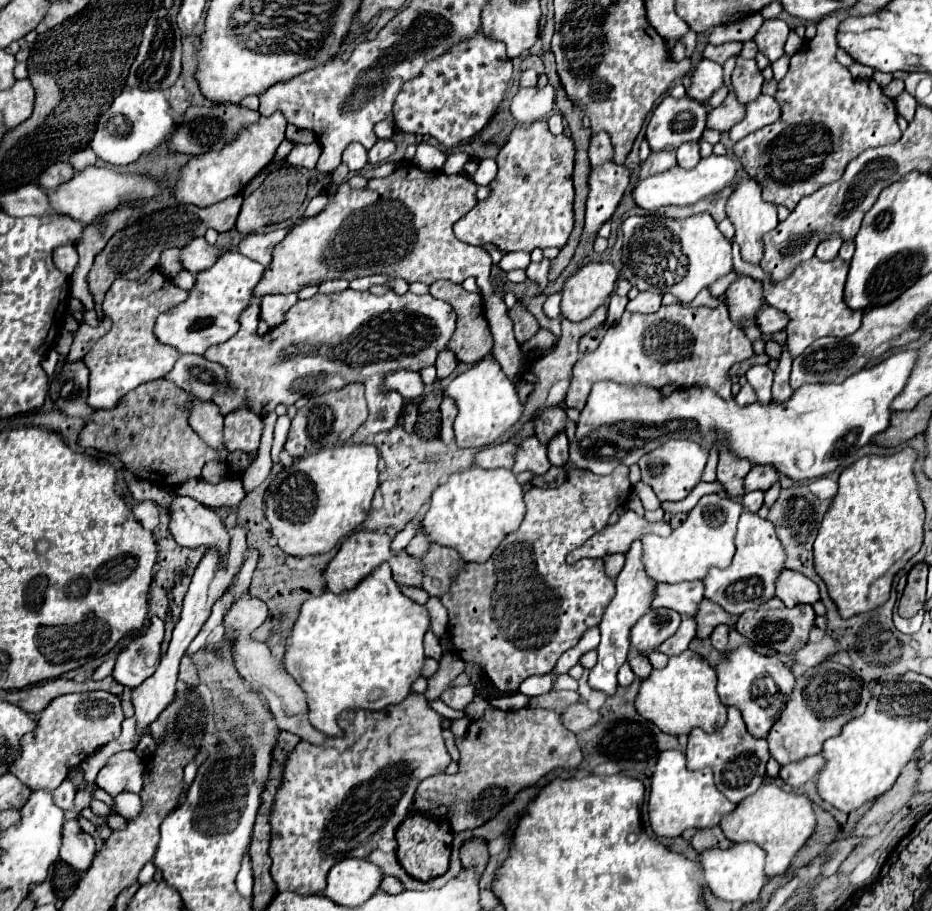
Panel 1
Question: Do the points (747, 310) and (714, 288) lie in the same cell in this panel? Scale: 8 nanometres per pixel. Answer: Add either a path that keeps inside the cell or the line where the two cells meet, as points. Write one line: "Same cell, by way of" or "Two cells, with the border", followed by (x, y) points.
Two cells, with the border (724, 297), (728, 287), (730, 287), (732, 283), (734, 283), (738, 278), (744, 275)

